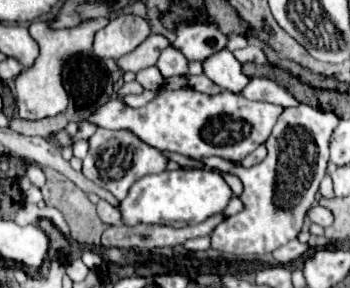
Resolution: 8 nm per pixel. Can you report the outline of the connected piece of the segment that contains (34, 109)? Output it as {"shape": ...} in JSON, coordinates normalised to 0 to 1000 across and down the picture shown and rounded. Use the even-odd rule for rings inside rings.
{"shape":[[[280,63],[269,76],[240,76],[234,90],[194,97],[194,104],[143,104],[137,76],[97,76],[86,90],[91,132],[114,153],[114,194],[103,201],[91,236],[63,243],[63,257],[46,271],[46,333],[51,333],[51,382],[57,410],[74,417],[114,417],[131,403],[160,403],[194,368],[194,326],[177,299],[177,215],[189,215],[189,188],[211,181],[257,181],[269,125],[286,97],[309,83],[309,63]]]}

